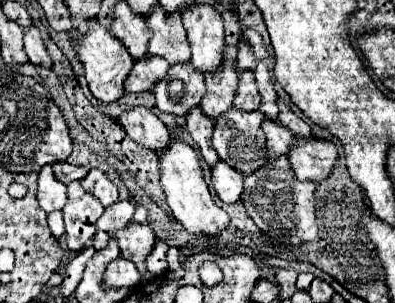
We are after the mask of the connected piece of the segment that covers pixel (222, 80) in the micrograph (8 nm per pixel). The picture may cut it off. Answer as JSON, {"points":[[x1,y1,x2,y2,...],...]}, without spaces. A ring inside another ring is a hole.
{"points":[[225,46,225,62,217,74,207,74,207,94,201,102,201,110,207,118,215,120,219,114,225,114,233,108,233,98,237,94,237,78,233,58,237,56,237,46]]}

